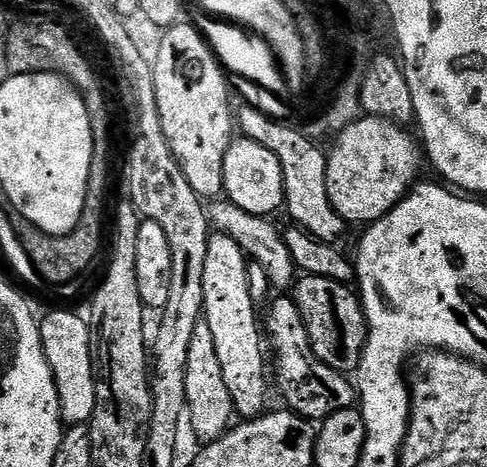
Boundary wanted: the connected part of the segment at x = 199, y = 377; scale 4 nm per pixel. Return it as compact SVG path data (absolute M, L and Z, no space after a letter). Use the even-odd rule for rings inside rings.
M200 320L197 323L197 327L193 327L193 340L189 342L189 363L185 363L185 399L187 400L187 412L186 416L191 417L191 429L200 437L200 442L206 443L208 441L215 441L218 437L223 436L228 429L232 428L233 420L236 416L235 408L233 407L233 395L229 395L229 387L225 383L225 375L221 375L221 363L217 360L217 343L213 343L213 331L209 331L209 323L205 320Z

